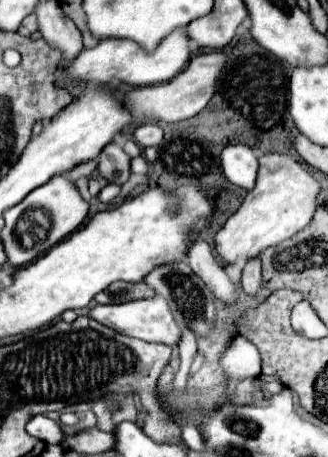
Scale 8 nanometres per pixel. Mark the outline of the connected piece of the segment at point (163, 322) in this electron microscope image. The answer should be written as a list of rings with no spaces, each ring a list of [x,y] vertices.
[[[156,295],[154,299],[140,299],[140,301],[128,301],[128,303],[118,303],[118,305],[94,305],[88,311],[88,317],[96,319],[98,323],[102,323],[122,335],[136,337],[136,339],[150,341],[150,343],[164,343],[170,347],[178,345],[180,335],[182,335],[182,329],[176,325],[166,299],[162,299],[160,295]]]

